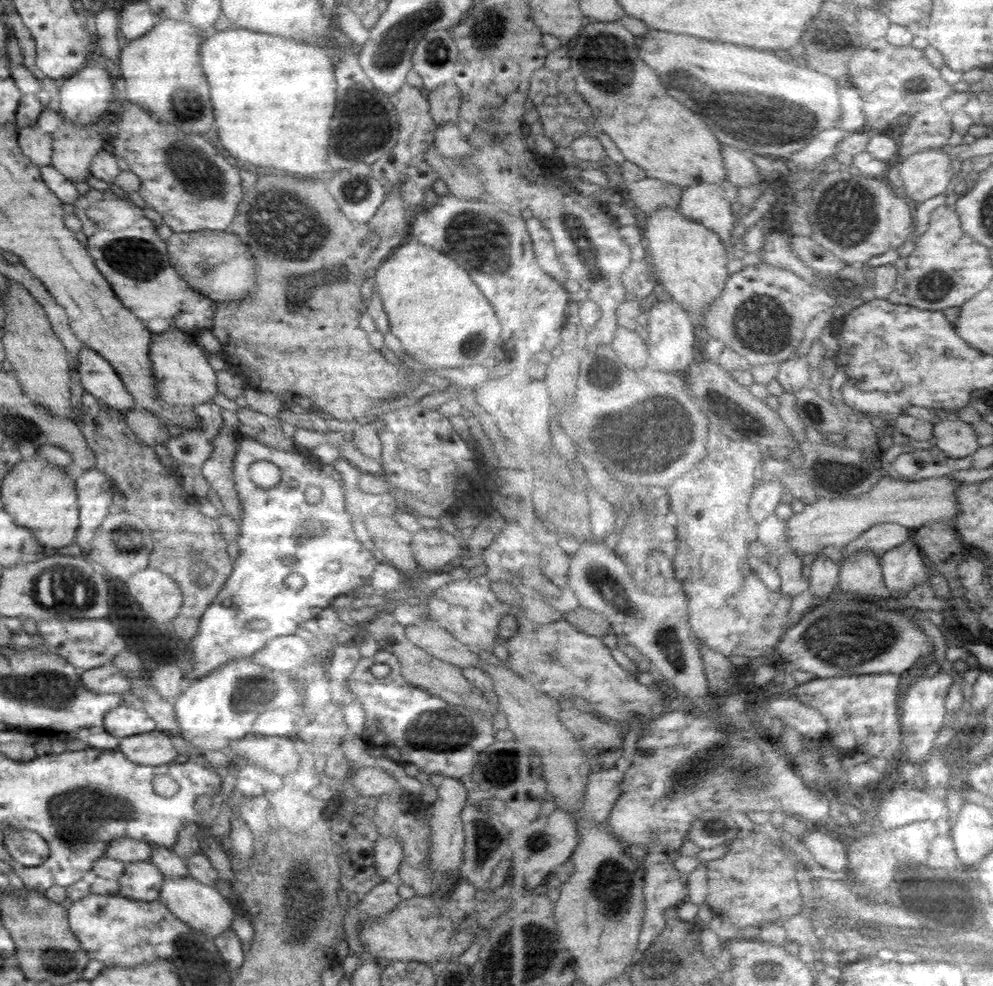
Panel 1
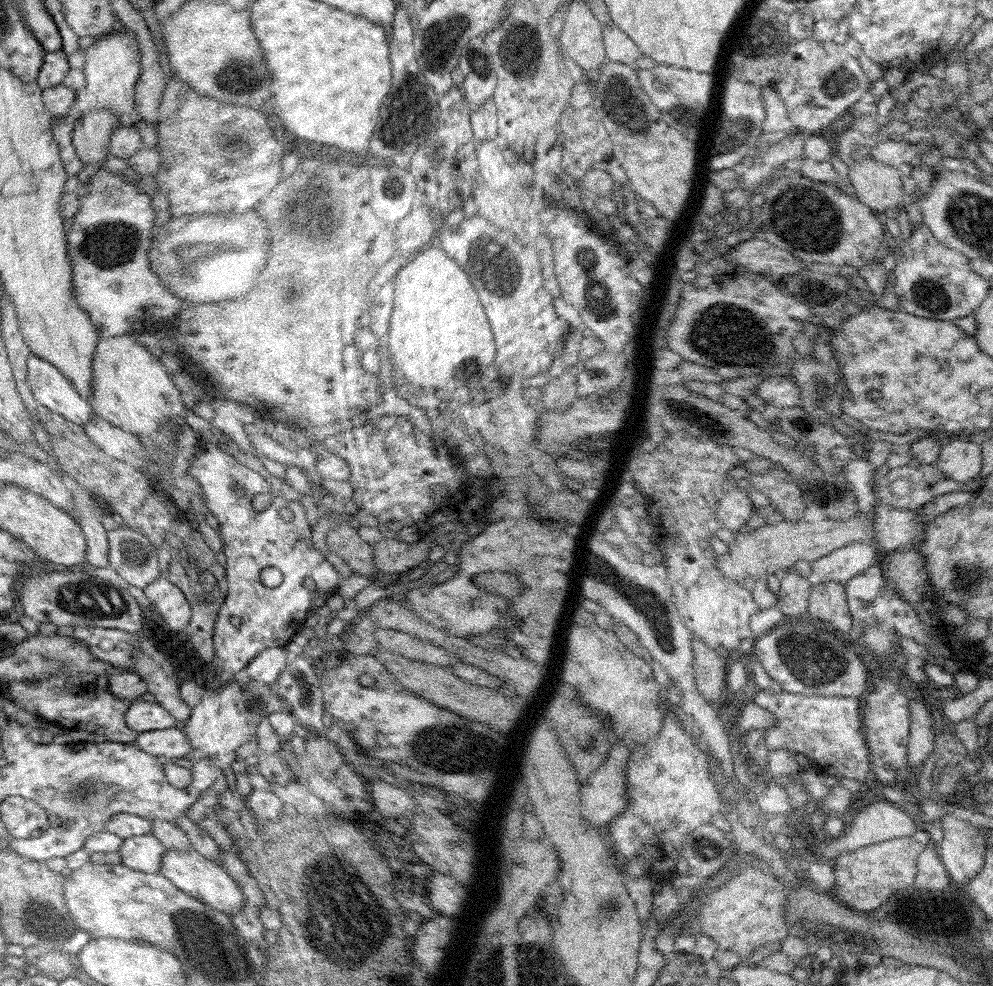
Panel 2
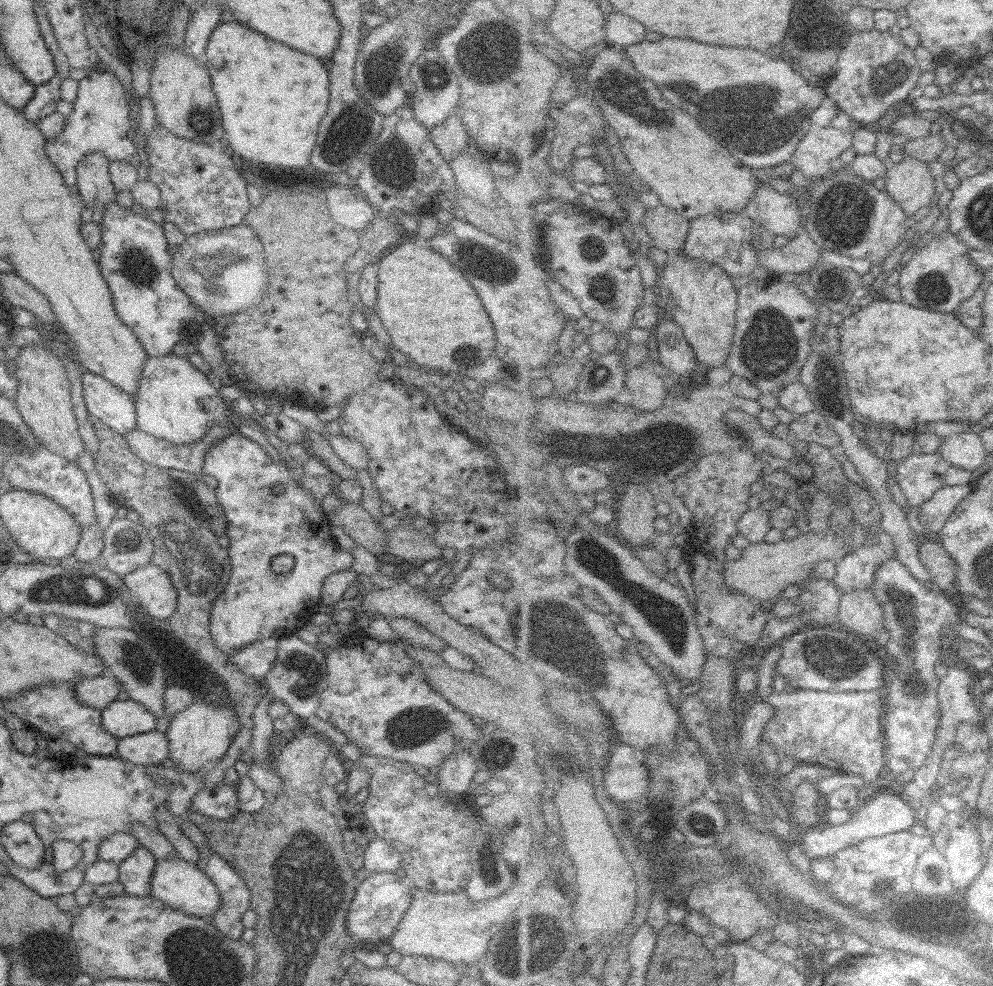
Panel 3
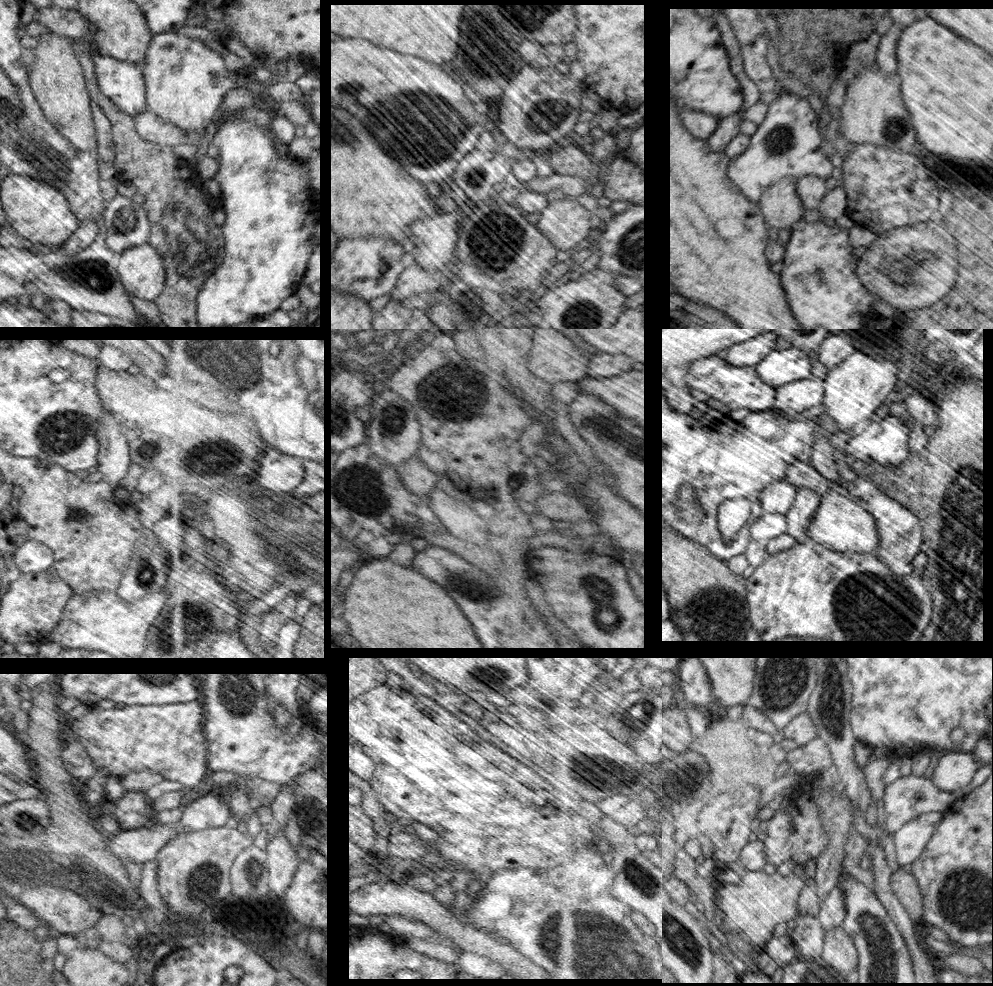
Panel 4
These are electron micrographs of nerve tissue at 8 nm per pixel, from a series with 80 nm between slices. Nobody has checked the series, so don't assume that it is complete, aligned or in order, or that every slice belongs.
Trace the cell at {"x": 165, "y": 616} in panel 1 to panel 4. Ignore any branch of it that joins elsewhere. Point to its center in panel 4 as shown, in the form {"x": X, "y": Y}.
{"x": 139, "y": 268}

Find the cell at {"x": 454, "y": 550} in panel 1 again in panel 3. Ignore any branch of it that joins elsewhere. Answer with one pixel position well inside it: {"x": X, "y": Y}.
{"x": 403, "y": 542}

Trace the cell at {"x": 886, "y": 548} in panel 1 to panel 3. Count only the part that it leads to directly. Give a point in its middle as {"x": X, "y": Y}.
{"x": 857, "y": 571}

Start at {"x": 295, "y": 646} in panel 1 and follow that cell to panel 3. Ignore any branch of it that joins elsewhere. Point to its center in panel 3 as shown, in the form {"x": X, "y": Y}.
{"x": 255, "y": 659}

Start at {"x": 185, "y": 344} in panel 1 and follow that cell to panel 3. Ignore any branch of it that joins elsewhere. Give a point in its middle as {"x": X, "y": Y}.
{"x": 173, "y": 401}

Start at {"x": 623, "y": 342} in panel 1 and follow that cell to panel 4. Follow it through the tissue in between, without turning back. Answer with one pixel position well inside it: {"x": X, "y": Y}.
{"x": 673, "y": 728}

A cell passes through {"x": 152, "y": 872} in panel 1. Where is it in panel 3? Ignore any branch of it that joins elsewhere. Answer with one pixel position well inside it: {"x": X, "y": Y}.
{"x": 135, "y": 871}

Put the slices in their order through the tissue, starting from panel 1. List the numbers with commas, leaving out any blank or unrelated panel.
1, 2, 3, 4

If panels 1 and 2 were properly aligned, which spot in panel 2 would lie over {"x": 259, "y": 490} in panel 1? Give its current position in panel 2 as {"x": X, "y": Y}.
{"x": 236, "y": 508}

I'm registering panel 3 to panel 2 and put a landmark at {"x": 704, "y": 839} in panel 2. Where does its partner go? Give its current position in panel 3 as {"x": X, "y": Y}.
{"x": 705, "y": 819}

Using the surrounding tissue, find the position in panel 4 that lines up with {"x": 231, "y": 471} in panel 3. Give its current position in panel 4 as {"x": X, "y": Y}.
{"x": 238, "y": 145}

